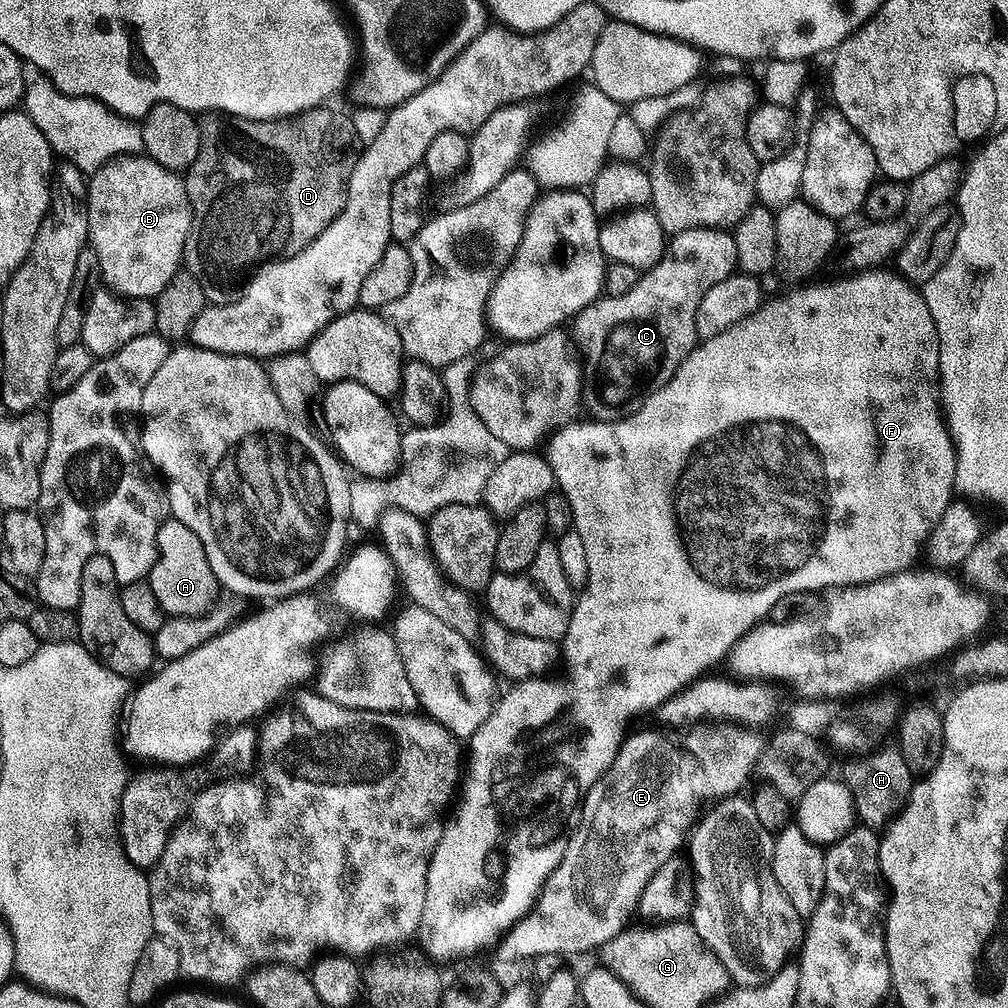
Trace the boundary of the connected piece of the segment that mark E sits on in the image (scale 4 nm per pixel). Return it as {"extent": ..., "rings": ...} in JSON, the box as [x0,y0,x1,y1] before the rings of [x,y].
{"extent":[499,722,762,960],"rings":[[[712,722],[709,725],[709,728],[698,729],[685,748],[660,732],[633,731],[625,739],[614,762],[610,762],[598,782],[594,782],[585,794],[579,824],[571,829],[564,857],[540,889],[534,907],[499,941],[502,959],[520,960],[523,956],[569,958],[583,952],[595,953],[610,938],[629,927],[631,920],[628,919],[639,909],[646,882],[650,882],[656,871],[681,851],[705,805],[737,795],[756,764],[756,751],[759,748],[761,751],[762,744],[752,740],[747,727],[736,722]]]}

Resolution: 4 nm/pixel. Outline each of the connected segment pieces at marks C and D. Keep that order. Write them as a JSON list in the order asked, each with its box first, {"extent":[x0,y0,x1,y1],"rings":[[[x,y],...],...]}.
[{"extent":[570,228,738,420],"rings":[[[723,228],[682,230],[667,241],[664,257],[647,269],[631,290],[621,296],[601,295],[576,315],[570,324],[570,336],[582,357],[582,404],[589,417],[622,420],[640,409],[650,394],[670,382],[678,366],[682,366],[698,343],[694,314],[698,314],[702,294],[737,271],[737,258],[738,246],[734,246],[731,231]]]},{"extent":[182,107,358,304],"rings":[[[328,107],[311,108],[305,112],[299,112],[296,116],[283,116],[280,120],[247,120],[241,116],[229,116],[223,112],[214,111],[203,113],[199,117],[200,153],[182,176],[188,201],[192,207],[192,229],[186,238],[182,264],[186,271],[194,274],[194,278],[198,278],[198,282],[203,286],[205,301],[213,304],[234,302],[237,293],[231,292],[228,284],[238,283],[239,285],[247,281],[253,270],[259,268],[261,264],[267,264],[269,260],[284,260],[288,256],[298,254],[307,244],[314,242],[314,238],[318,238],[318,234],[322,234],[322,230],[326,230],[326,226],[330,226],[334,218],[340,216],[340,212],[348,201],[348,183],[356,165],[358,141],[351,115],[347,111],[335,112]]]}]

